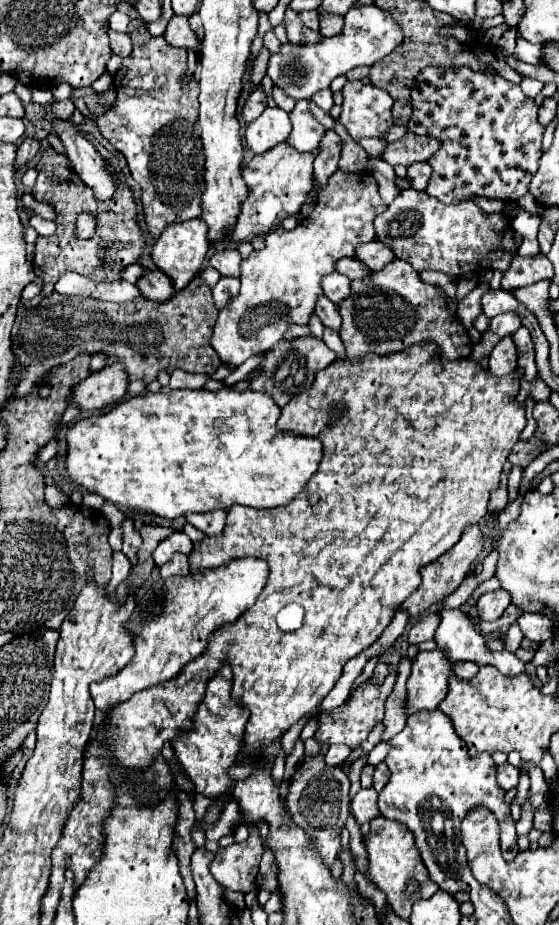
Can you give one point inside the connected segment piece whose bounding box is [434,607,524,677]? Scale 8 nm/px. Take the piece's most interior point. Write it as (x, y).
(457, 635)

